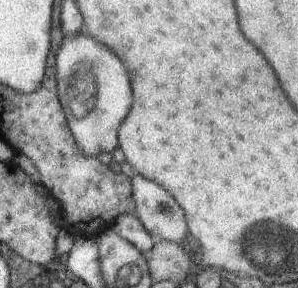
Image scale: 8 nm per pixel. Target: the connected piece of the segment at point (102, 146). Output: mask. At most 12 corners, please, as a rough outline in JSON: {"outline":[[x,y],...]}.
{"outline":[[63,36],[57,95],[85,157],[118,147],[133,94],[119,57]]}

